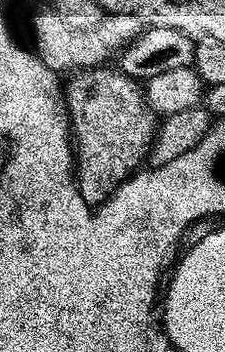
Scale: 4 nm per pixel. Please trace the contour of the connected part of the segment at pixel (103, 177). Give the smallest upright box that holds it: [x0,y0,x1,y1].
[63,69,155,202]

